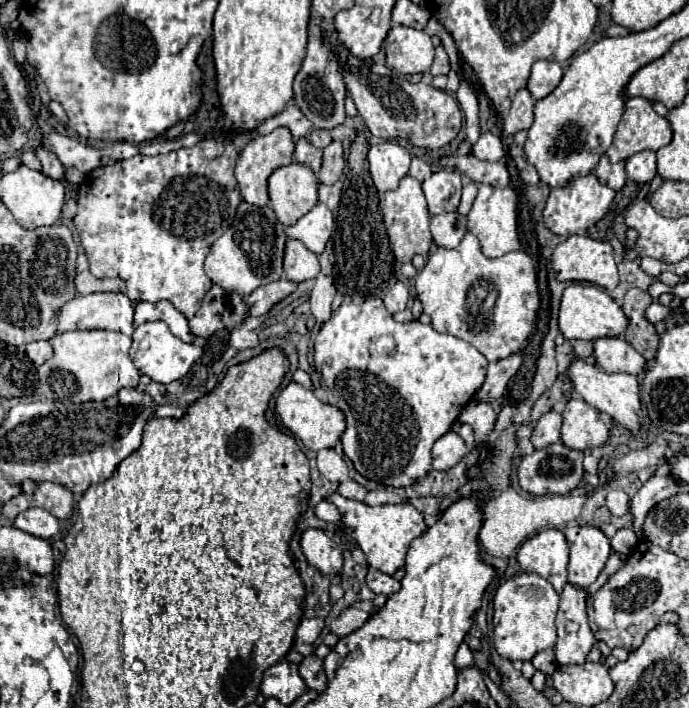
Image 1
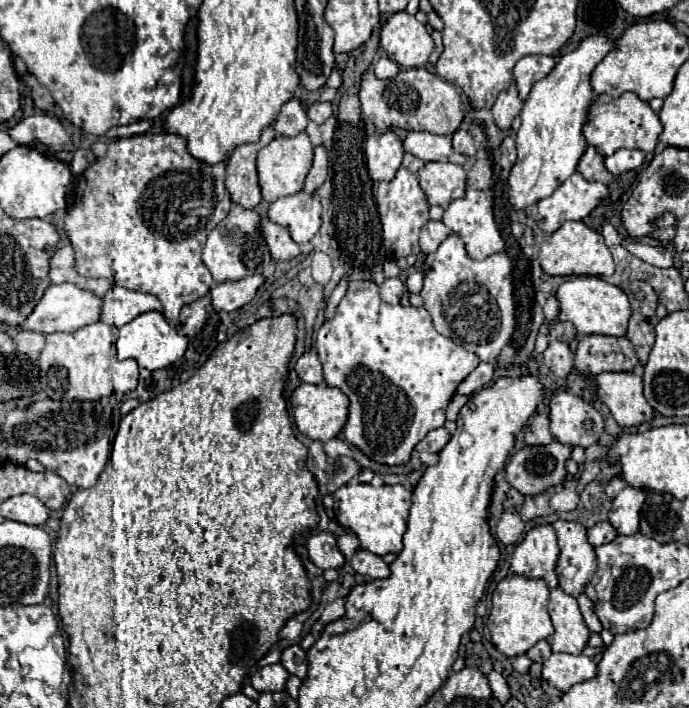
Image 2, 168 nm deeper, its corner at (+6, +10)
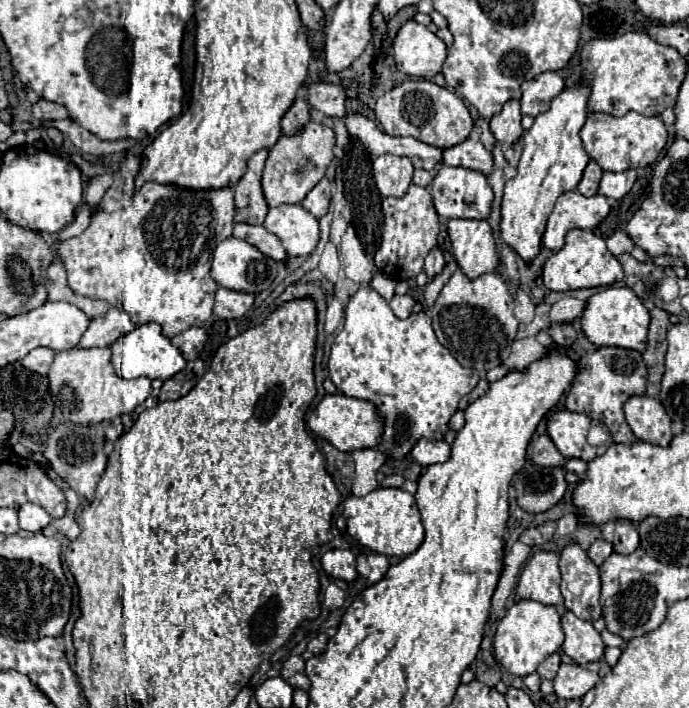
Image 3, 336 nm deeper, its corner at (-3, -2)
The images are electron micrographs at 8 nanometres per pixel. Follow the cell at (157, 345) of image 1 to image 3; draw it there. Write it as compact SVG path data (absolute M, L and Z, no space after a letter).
M150 322L150 324L138 326L136 330L132 330L130 334L126 334L122 338L118 338L112 344L112 364L114 364L116 374L122 376L122 378L146 376L150 380L154 380L154 378L168 380L186 366L186 358L182 356L182 352L178 352L178 348L174 348L170 338L162 336L160 324Z

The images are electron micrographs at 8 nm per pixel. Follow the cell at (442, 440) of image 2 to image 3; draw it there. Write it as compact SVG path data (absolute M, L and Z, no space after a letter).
M420 440L414 448L412 448L412 458L420 464L420 466L432 466L438 462L446 462L450 458L450 444L446 444L444 440L432 442L432 440Z

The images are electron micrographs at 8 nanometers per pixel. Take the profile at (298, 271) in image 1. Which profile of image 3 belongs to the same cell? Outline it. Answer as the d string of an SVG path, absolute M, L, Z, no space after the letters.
M234 224L234 236L242 238L250 244L254 244L262 254L274 258L276 262L286 260L286 250L282 248L282 240L268 232L264 226L252 226L252 224Z

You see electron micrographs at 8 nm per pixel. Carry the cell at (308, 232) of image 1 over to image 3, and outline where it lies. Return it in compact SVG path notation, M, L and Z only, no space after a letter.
M300 204L270 208L264 228L282 240L288 256L310 256L320 240L318 218Z

